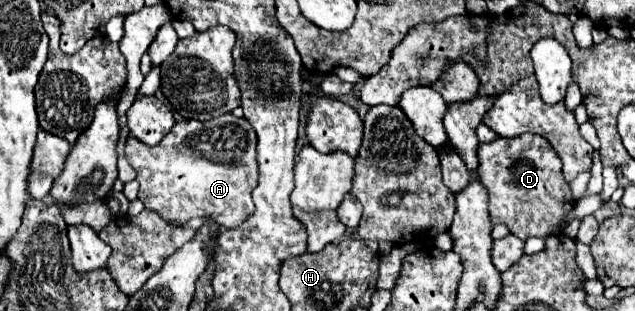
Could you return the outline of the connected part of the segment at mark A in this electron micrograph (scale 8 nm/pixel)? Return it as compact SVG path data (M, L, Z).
M233 113L221 115L211 121L197 121L197 119L187 119L181 123L175 123L171 133L161 139L159 145L149 147L137 137L129 135L125 143L125 157L129 165L137 171L137 183L141 185L139 189L139 199L145 205L145 209L159 213L165 221L177 221L185 223L191 217L215 217L215 221L225 227L233 229L241 225L249 213L253 213L253 201L251 201L251 191L257 185L257 133L251 127L251 123L245 117L235 117Z

